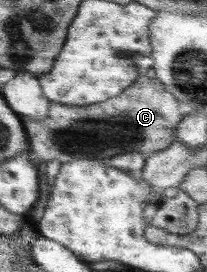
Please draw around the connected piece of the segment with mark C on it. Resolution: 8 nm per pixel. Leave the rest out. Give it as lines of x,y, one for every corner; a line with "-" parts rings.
140,75
132,86
125,89
120,95
102,102
94,102
94,104
79,107
51,101
48,115
44,119
21,117
32,149
30,162
33,162
34,167
37,168
37,173
40,174
52,160
61,166
69,157
110,161
115,155
132,152
139,153
146,160
158,152
167,150
173,144
178,123
182,118
185,118
184,112
177,106
178,102
174,96
166,91
156,78
148,78
146,75

